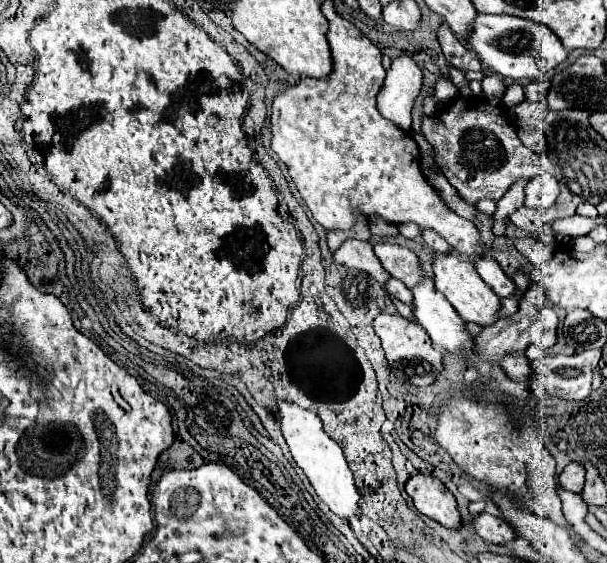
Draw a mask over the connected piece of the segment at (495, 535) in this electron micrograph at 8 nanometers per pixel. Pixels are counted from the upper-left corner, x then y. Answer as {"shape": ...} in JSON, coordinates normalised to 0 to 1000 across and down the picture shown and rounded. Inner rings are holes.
{"shape":[[[792,911],[779,922],[779,936],[786,943],[789,954],[796,954],[799,961],[806,964],[815,964],[815,968],[829,968],[829,964],[839,964],[845,961],[852,950],[845,943],[845,936],[839,936],[835,925],[829,922],[819,922],[806,911]]]}

